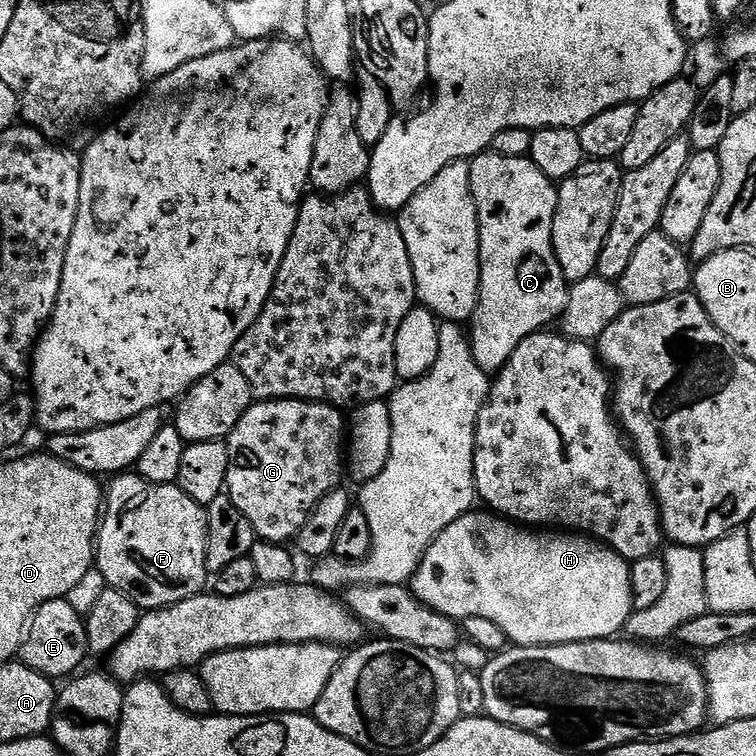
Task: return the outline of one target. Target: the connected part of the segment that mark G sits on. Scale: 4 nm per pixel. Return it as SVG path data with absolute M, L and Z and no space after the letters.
M261 400L253 402L246 410L246 414L242 414L238 426L234 426L232 433L227 436L226 443L230 454L230 470L226 474L226 482L224 483L226 494L232 499L234 506L238 506L238 510L242 510L242 514L246 514L246 522L250 522L250 526L254 526L257 537L268 540L271 544L295 541L296 535L300 533L302 526L315 510L317 502L326 493L341 487L340 472L342 476L342 469L346 464L346 416L341 409L331 404L310 400Z

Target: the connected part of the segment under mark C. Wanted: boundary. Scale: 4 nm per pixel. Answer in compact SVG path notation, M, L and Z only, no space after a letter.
M489 150L472 157L470 163L470 190L480 223L480 288L476 312L470 319L470 343L476 365L495 374L526 337L547 329L551 320L561 319L570 284L562 274L562 266L558 266L552 245L552 223L558 206L557 185L553 180L542 174L528 156L503 156Z

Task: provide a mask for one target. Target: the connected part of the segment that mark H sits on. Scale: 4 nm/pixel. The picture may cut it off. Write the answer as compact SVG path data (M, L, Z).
M473 510L458 518L442 534L436 536L435 542L426 550L420 565L413 573L410 591L421 603L449 616L452 620L463 622L470 616L490 618L508 635L509 641L516 646L529 644L573 644L583 640L607 640L624 632L624 623L632 617L632 591L630 590L630 564L623 560L617 552L613 552L607 544L591 539L583 534L541 534L536 530L525 530L521 525L491 511Z

